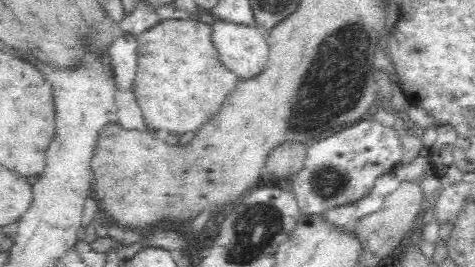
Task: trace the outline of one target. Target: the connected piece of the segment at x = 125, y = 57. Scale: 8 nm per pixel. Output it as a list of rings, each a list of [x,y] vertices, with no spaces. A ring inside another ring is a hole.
[[[123,33],[111,46],[112,79],[116,89],[131,87],[137,70],[137,38],[131,33]]]

